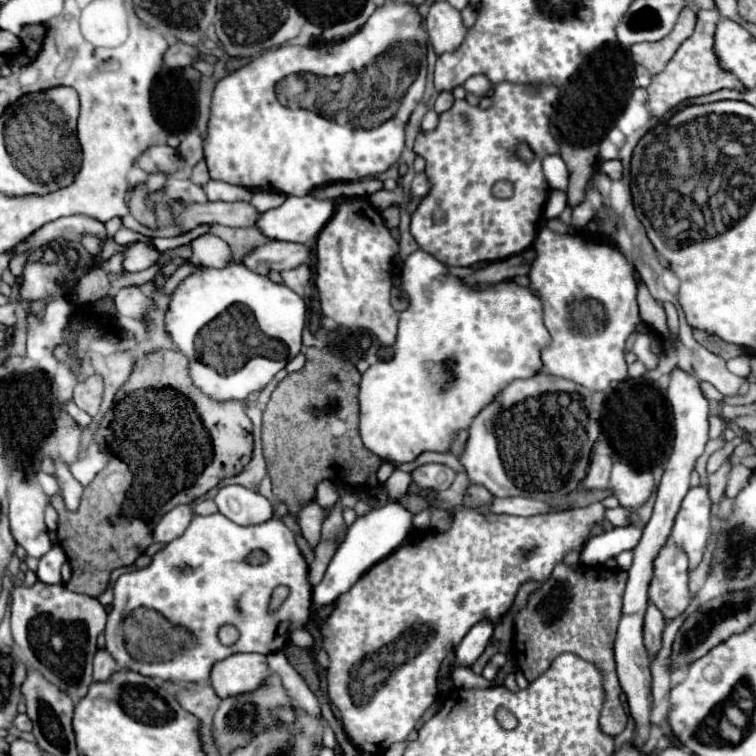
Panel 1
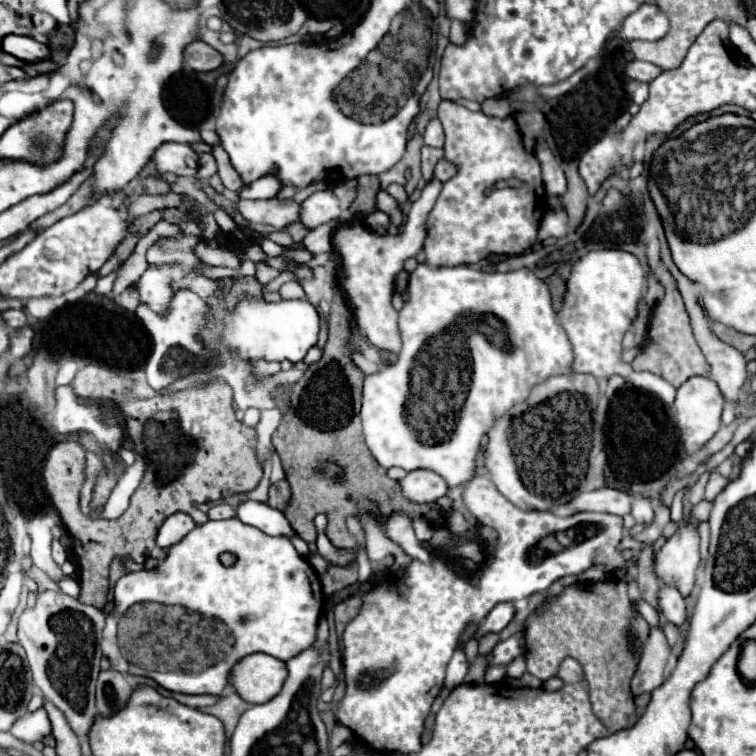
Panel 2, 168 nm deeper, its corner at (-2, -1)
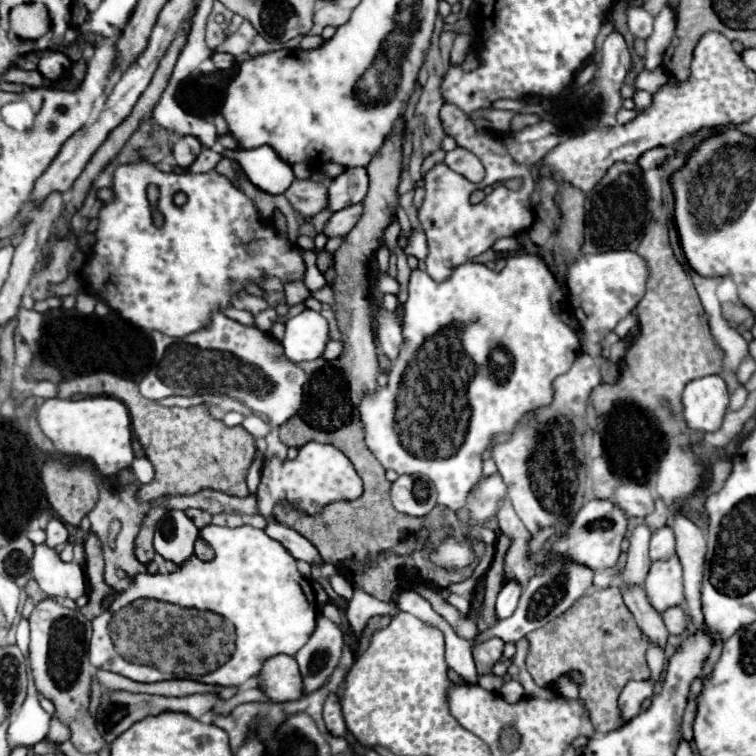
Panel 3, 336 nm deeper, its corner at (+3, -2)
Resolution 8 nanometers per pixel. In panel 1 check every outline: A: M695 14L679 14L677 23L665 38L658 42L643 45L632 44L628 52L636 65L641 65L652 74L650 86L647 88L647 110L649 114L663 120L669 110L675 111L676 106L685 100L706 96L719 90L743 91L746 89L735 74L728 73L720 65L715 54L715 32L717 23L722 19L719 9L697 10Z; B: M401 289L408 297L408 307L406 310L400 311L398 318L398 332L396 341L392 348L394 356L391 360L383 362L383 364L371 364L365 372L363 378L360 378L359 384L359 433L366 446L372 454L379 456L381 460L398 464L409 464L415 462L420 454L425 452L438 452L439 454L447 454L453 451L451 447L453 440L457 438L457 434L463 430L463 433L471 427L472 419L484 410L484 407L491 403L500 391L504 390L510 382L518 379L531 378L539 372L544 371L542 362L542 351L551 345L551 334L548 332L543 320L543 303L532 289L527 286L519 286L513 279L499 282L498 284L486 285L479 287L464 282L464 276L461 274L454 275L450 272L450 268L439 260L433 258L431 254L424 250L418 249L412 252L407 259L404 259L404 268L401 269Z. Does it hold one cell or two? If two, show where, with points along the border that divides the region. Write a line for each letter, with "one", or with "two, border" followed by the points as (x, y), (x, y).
A: two, border (696, 25), (678, 46), (663, 69), (659, 73), (652, 75)
B: one

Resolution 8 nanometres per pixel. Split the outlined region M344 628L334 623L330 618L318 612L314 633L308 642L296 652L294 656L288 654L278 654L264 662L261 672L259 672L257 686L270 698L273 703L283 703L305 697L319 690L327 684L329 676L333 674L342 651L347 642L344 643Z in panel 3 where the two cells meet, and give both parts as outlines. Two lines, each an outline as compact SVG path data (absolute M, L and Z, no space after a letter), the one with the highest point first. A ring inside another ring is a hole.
M318 612L314 633L293 656L302 675L305 695L325 686L336 669L347 644L342 633L345 634L343 627Z
M278 654L264 662L257 686L273 703L283 703L305 697L304 684L296 659Z

